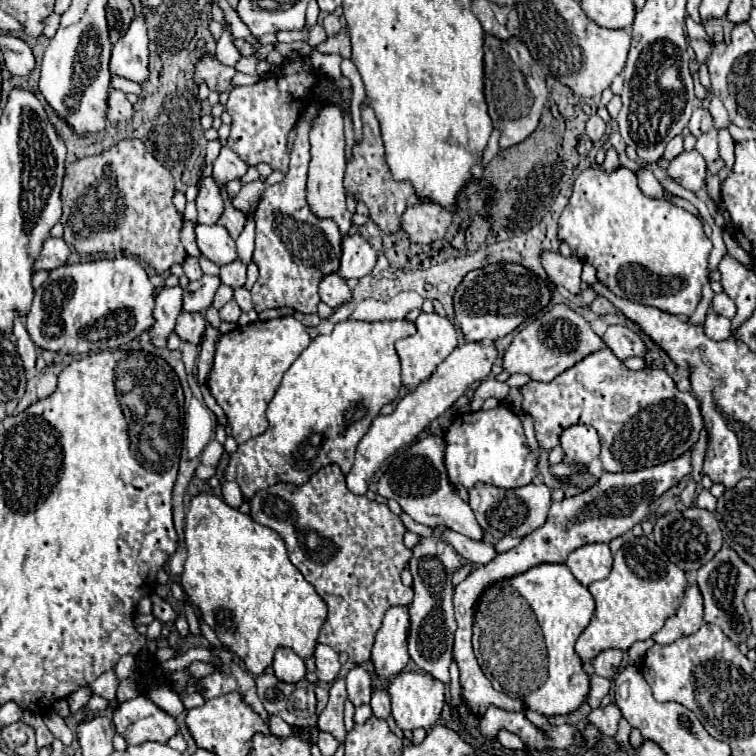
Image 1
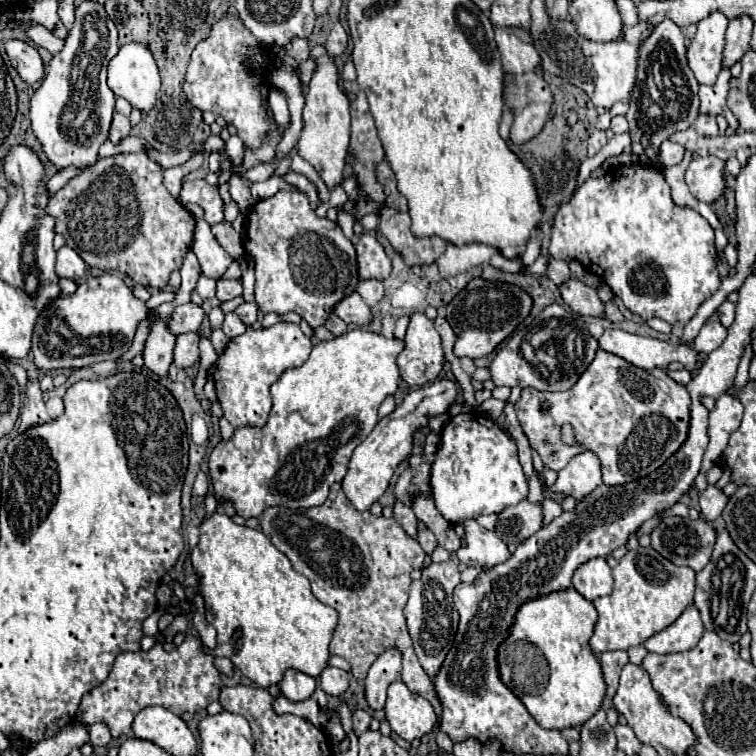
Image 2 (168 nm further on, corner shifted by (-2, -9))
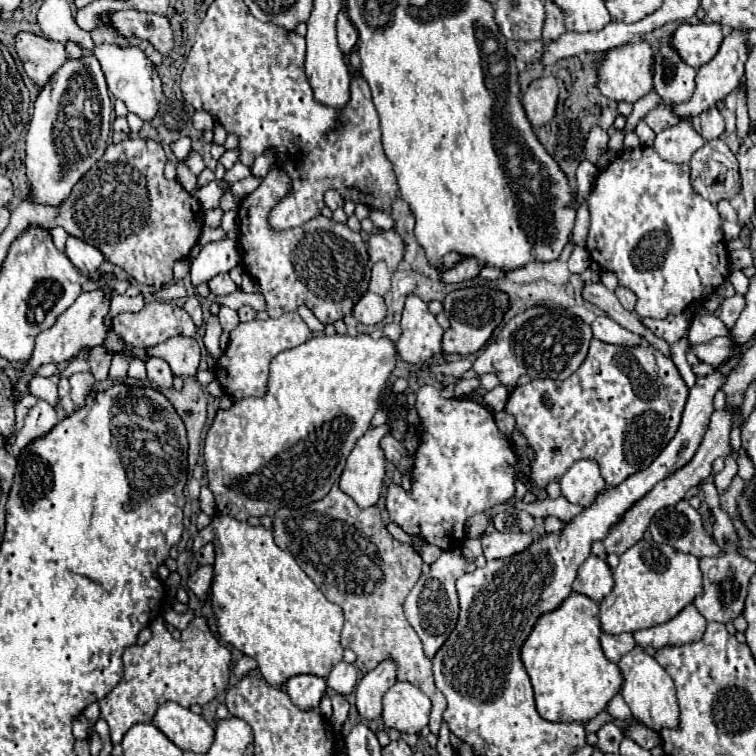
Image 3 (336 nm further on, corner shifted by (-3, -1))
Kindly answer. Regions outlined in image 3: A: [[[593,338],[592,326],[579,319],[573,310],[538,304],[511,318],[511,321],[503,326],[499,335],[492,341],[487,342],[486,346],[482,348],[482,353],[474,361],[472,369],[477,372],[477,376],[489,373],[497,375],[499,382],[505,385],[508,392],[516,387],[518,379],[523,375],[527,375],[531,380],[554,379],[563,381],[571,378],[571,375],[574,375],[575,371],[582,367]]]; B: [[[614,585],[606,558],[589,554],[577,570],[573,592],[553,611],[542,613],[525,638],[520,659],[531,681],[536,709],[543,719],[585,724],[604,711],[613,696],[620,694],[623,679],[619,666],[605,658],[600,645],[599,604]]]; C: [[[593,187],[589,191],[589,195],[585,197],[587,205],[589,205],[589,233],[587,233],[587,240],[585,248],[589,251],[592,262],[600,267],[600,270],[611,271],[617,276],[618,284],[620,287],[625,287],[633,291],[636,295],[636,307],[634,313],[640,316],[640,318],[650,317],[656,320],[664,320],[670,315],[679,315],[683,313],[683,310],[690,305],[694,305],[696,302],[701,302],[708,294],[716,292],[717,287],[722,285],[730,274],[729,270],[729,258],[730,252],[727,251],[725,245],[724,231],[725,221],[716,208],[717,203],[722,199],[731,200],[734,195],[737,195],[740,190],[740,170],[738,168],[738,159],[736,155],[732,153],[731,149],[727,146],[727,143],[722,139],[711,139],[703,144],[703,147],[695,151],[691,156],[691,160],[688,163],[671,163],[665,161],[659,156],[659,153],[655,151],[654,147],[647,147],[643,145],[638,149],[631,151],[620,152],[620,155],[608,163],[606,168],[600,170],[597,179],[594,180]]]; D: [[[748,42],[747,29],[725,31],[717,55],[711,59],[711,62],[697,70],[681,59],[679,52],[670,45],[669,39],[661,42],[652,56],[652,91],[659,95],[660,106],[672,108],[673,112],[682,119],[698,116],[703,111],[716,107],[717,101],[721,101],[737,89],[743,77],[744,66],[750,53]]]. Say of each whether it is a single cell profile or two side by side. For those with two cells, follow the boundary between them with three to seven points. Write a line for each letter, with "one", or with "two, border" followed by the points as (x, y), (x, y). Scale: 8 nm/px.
A: one
B: two, border (573, 592), (586, 594), (598, 604)
C: two, border (688, 163), (689, 180), (692, 188), (715, 206)
D: two, border (696, 70), (695, 87), (690, 97), (684, 102), (671, 107)

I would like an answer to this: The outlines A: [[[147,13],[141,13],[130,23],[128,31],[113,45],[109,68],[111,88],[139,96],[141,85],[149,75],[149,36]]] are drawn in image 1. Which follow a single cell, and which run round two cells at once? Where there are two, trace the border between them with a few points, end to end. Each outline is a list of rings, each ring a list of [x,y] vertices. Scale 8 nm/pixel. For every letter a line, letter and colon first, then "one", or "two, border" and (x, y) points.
A: two, border (111, 75), (117, 74), (127, 77), (140, 85)

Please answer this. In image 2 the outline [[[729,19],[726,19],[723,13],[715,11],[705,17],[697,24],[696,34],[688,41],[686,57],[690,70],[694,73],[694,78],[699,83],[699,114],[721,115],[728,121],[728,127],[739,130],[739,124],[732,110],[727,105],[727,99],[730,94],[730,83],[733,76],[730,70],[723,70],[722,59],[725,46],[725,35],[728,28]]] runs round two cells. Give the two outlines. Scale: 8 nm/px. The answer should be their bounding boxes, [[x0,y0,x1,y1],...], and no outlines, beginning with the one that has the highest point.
[[686,11,729,86],[699,70,739,131]]

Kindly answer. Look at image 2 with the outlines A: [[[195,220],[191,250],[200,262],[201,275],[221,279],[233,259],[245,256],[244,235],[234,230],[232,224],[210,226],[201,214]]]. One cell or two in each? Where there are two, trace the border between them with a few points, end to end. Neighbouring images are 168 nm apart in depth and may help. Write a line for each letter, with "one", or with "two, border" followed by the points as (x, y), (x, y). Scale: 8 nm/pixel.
A: two, border (211, 226), (211, 234), (233, 258)

